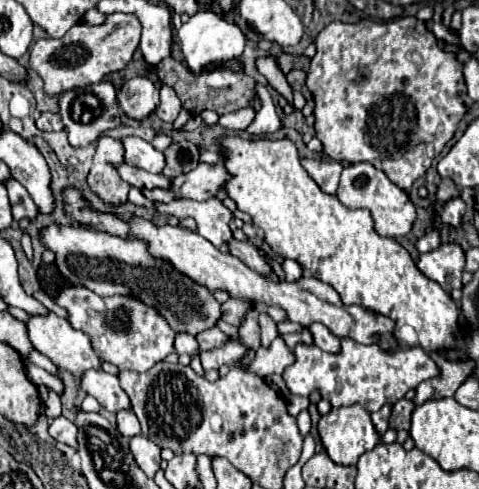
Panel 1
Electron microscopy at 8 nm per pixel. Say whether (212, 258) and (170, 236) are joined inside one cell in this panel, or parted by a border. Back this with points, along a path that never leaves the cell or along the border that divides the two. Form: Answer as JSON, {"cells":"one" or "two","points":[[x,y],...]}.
{"cells":"one","points":[[186,253]]}

